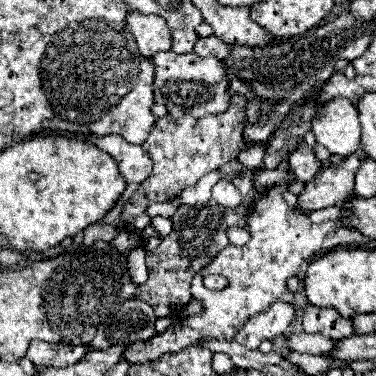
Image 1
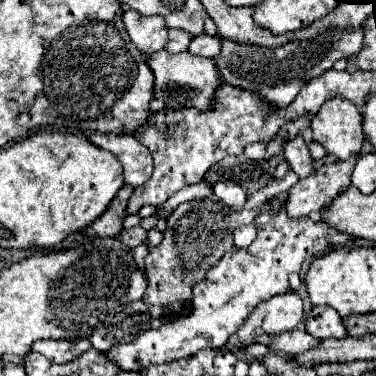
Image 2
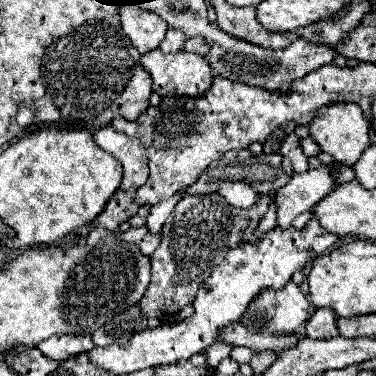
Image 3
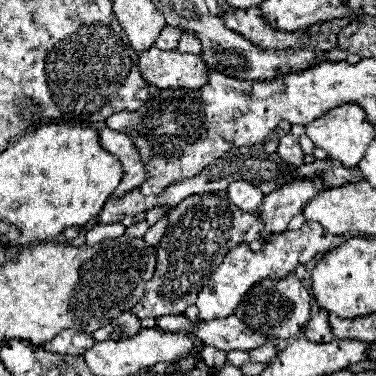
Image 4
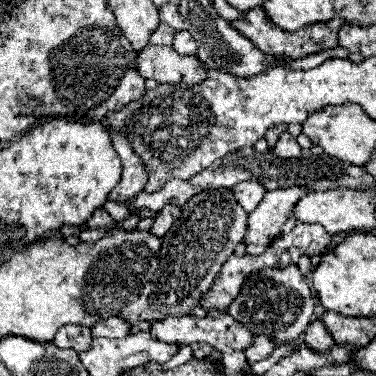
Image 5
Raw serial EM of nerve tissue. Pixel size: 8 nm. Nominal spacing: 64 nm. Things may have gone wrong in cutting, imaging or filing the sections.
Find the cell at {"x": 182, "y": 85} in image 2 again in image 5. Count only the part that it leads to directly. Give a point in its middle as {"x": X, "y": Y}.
{"x": 164, "y": 64}

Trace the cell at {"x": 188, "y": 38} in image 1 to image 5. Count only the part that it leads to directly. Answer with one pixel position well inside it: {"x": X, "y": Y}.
{"x": 163, "y": 37}

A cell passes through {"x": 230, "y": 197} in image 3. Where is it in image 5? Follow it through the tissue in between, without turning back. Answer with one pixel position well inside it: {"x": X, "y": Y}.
{"x": 250, "y": 194}

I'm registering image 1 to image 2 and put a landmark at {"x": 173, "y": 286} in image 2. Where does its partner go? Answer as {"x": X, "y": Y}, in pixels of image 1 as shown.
{"x": 173, "y": 286}

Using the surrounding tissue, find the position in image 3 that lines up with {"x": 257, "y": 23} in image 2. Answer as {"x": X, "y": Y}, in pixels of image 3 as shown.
{"x": 257, "y": 23}

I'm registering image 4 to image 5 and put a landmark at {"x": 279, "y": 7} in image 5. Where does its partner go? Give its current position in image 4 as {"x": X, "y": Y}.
{"x": 279, "y": 7}

